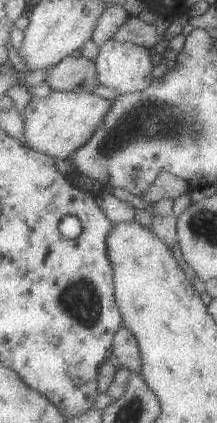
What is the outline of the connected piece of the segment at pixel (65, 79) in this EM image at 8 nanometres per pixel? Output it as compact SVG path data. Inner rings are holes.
M83 55L79 58L68 56L48 71L47 83L54 91L92 93L100 86L96 61Z

